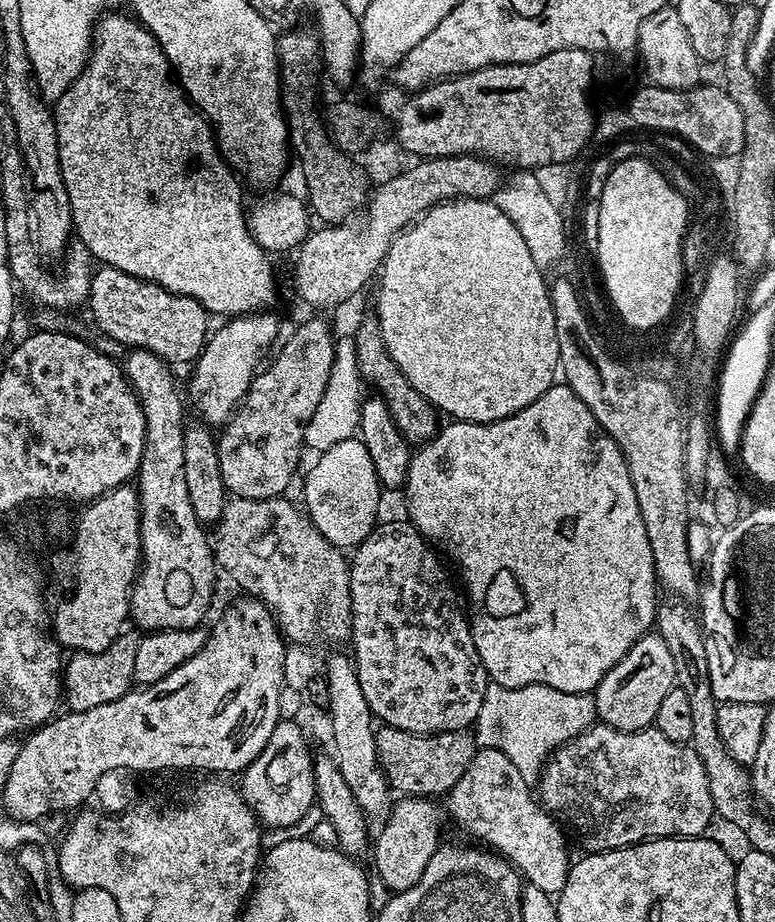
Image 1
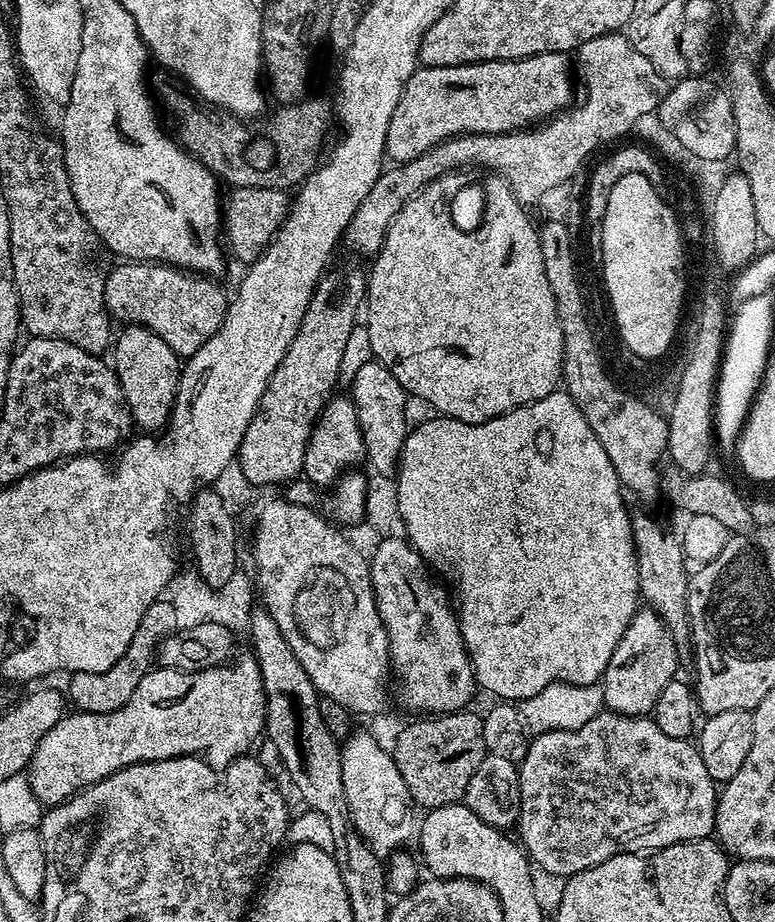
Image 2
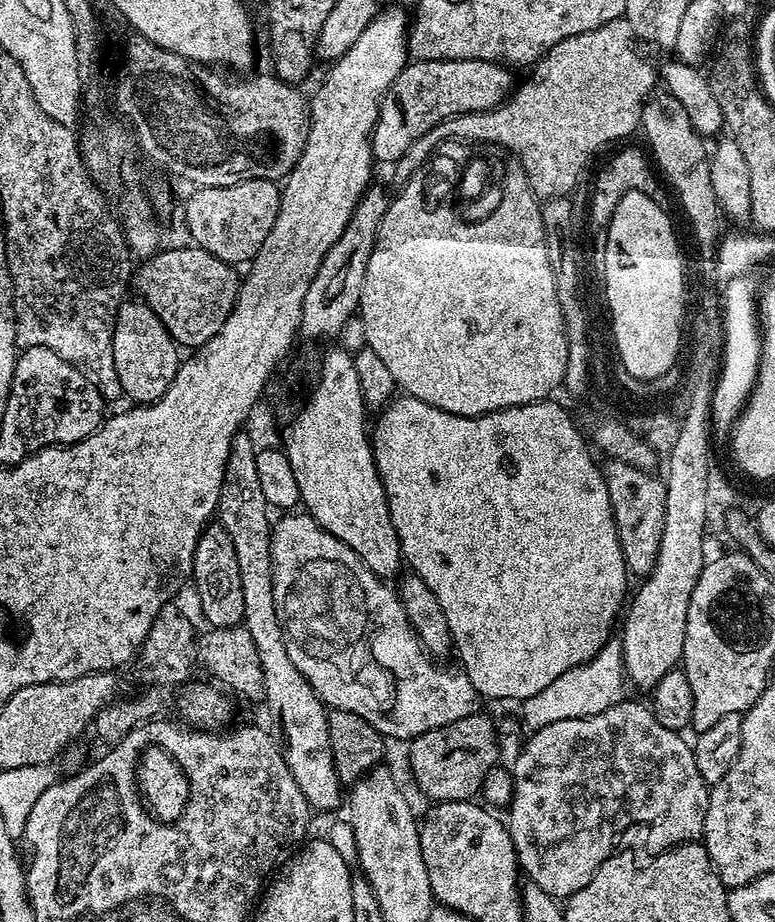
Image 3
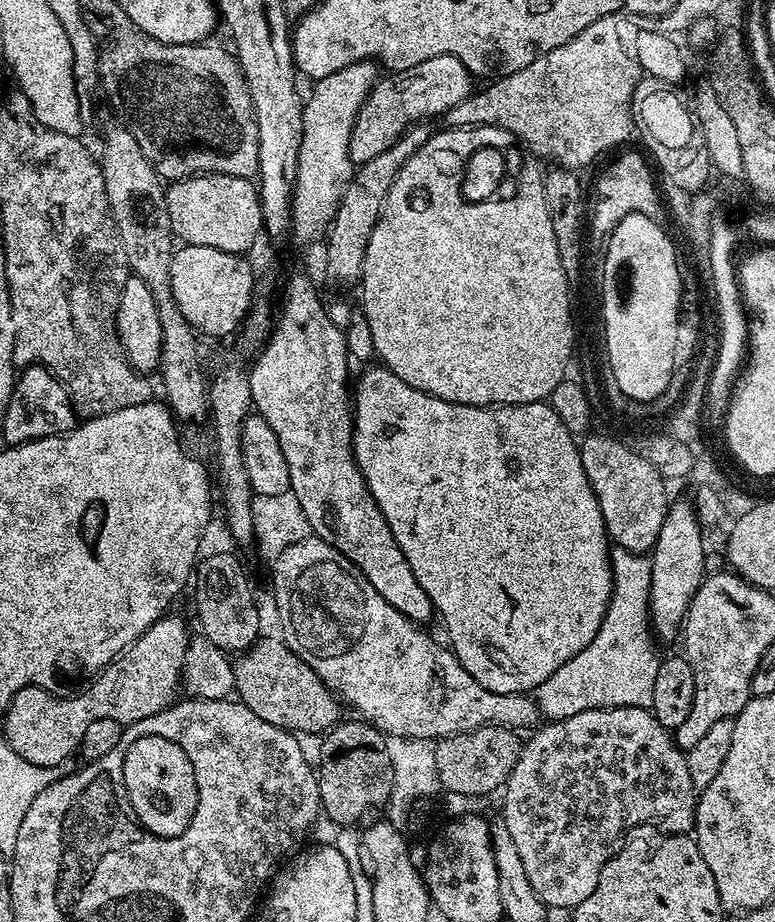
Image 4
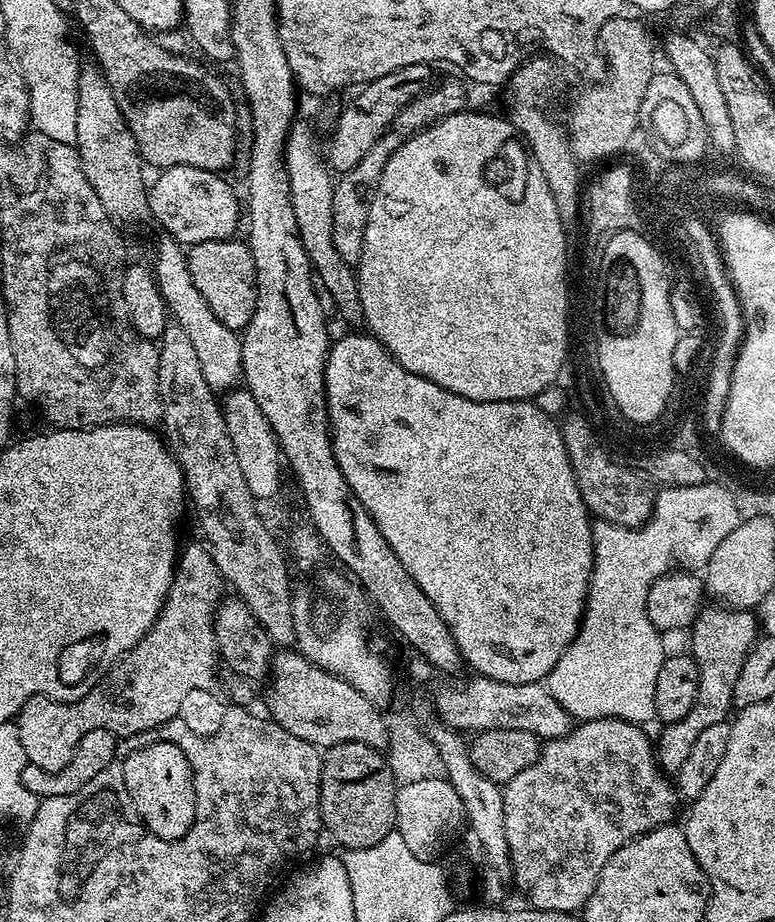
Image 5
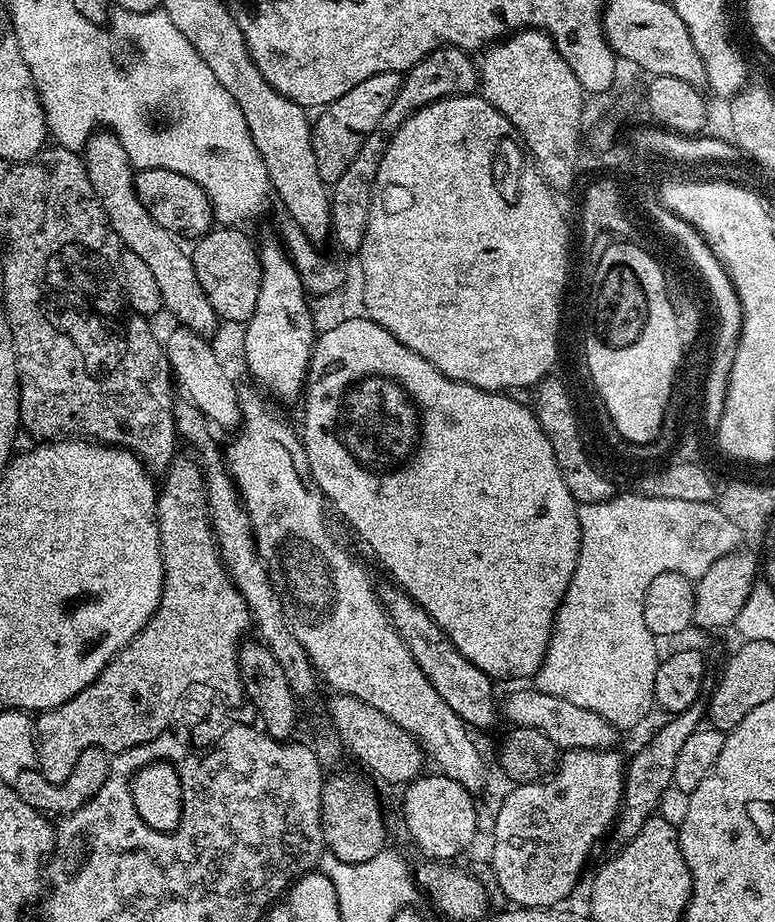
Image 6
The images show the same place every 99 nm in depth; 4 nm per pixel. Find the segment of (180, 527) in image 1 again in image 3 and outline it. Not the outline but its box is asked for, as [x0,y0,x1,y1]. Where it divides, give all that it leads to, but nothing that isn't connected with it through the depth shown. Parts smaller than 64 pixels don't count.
[112,298,182,406]

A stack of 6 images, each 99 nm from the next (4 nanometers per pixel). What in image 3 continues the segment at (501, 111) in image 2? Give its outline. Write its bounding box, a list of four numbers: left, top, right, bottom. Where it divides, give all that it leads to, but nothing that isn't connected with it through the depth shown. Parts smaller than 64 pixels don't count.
[372,60,514,166]

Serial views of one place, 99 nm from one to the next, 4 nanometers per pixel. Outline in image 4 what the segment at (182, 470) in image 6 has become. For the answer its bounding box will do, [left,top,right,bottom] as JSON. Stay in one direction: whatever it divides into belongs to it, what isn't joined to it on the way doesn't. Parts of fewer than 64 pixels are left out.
[2,614,190,770]

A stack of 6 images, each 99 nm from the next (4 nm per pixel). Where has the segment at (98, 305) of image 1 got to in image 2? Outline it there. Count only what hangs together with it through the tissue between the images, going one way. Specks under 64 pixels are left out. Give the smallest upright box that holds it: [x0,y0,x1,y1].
[104,262,230,358]

